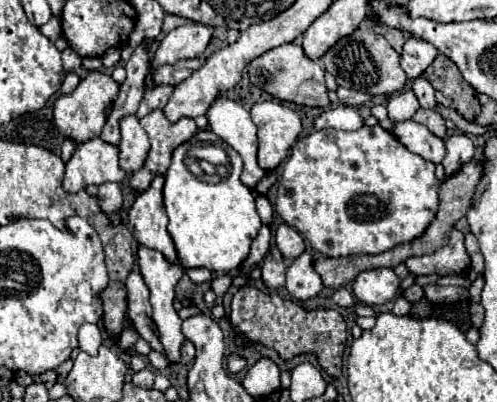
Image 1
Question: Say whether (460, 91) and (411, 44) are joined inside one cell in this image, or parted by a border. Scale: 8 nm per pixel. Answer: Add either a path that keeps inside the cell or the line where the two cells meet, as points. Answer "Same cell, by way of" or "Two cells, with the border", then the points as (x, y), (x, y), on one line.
Two cells, with the border (423, 75), (424, 70), (440, 54)

